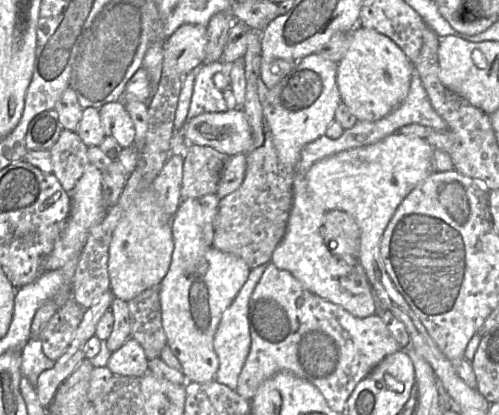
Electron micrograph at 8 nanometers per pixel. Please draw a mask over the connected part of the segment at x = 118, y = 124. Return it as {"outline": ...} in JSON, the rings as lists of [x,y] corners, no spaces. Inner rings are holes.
{"outline":[[[123,101],[108,102],[99,112],[106,136],[113,137],[122,148],[134,144],[134,124]]]}

